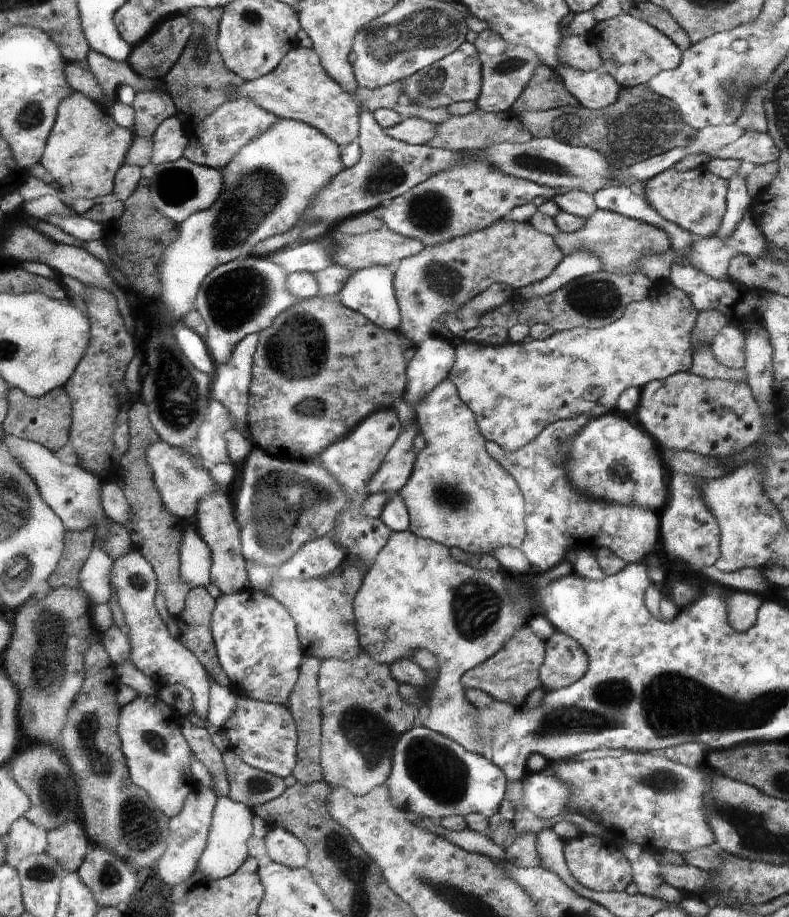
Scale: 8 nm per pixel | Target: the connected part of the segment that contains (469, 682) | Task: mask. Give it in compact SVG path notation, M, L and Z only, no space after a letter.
M527 624L522 625L509 636L505 645L484 662L468 669L461 676L464 689L478 689L489 694L494 700L511 704L516 709L523 707L528 693L541 688L539 666L545 659L545 642Z

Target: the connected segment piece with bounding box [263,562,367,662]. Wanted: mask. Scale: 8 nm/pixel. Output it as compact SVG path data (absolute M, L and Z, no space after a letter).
M344 562L323 577L281 579L272 572L270 585L263 592L281 602L292 615L297 626L300 646L306 657L315 656L321 661L338 659L354 662L363 650L355 625L353 600L366 572L365 566L360 563Z

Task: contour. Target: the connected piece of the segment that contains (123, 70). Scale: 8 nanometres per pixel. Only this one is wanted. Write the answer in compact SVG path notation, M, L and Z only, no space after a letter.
M90 49L88 54L88 67L94 73L94 76L97 78L97 81L101 84L102 90L106 97L110 96L110 98L114 101L117 94L117 88L120 84L126 84L126 86L132 86L135 91L138 89L144 88L144 85L148 83L156 83L158 82L150 82L150 80L142 79L137 73L134 73L131 66L126 62L118 62L114 59L111 59L109 56L96 52L95 50Z

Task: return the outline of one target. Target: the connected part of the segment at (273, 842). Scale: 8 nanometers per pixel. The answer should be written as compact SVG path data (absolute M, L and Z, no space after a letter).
M274 827L265 836L268 856L285 867L297 869L307 863L307 848L284 827Z

